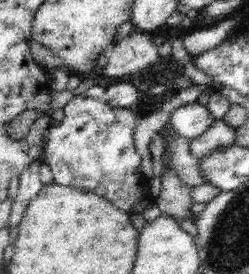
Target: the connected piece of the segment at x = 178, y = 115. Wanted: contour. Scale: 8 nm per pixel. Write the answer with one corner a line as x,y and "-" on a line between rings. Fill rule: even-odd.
192,102
176,108
169,118
169,124
173,126
178,136
192,140
210,128
216,119
210,114
207,106

